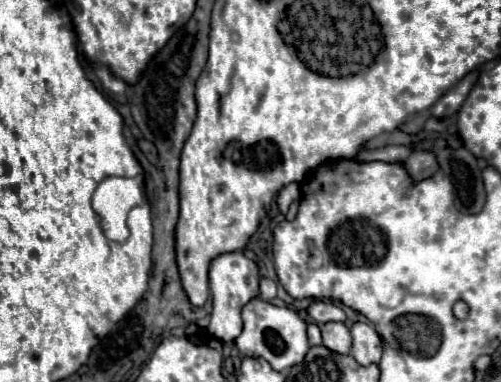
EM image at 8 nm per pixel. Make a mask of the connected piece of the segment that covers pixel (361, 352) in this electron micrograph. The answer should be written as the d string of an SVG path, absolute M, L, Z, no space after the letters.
M356 322L352 326L352 356L360 366L378 364L382 356L382 340L372 324Z

